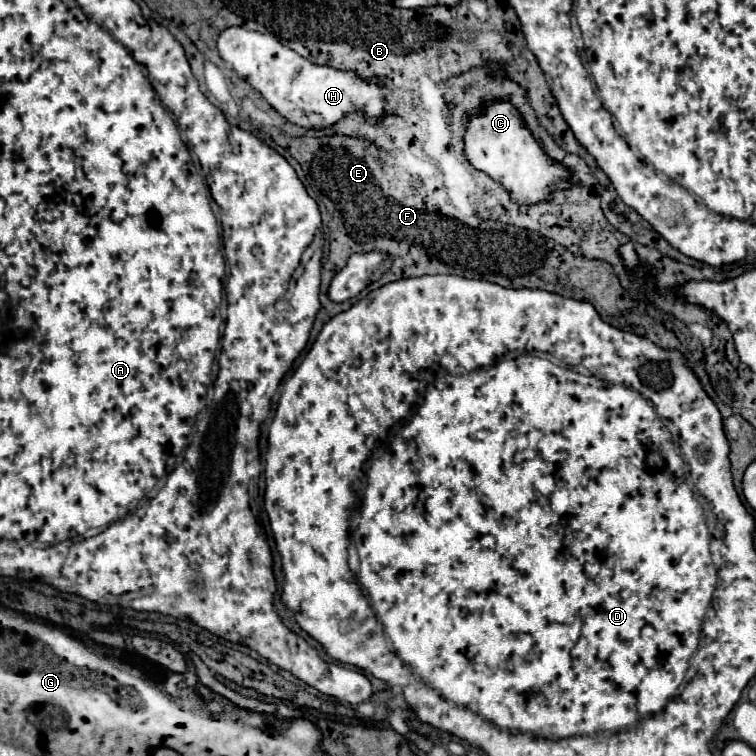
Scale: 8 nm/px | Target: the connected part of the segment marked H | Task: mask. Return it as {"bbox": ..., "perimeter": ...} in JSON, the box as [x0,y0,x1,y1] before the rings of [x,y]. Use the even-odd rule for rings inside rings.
{"bbox":[217,27,391,129],"perimeter":[[[243,27],[225,29],[217,39],[217,49],[223,61],[229,63],[235,73],[243,77],[253,89],[257,89],[277,113],[281,113],[291,123],[307,129],[329,127],[355,109],[377,119],[383,115],[385,97],[391,93],[377,81],[369,83],[355,77],[355,73],[335,71],[331,67],[315,67],[295,51],[283,47],[271,35],[249,31]]]}

